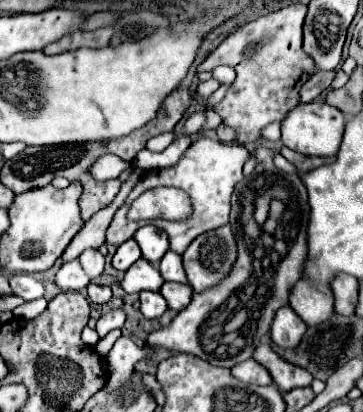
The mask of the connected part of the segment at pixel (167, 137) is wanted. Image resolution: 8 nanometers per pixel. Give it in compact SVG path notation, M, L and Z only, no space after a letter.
M164 133L164 135L152 137L152 139L148 141L146 149L150 149L150 151L164 151L164 149L172 143L172 139L174 139L174 133Z

